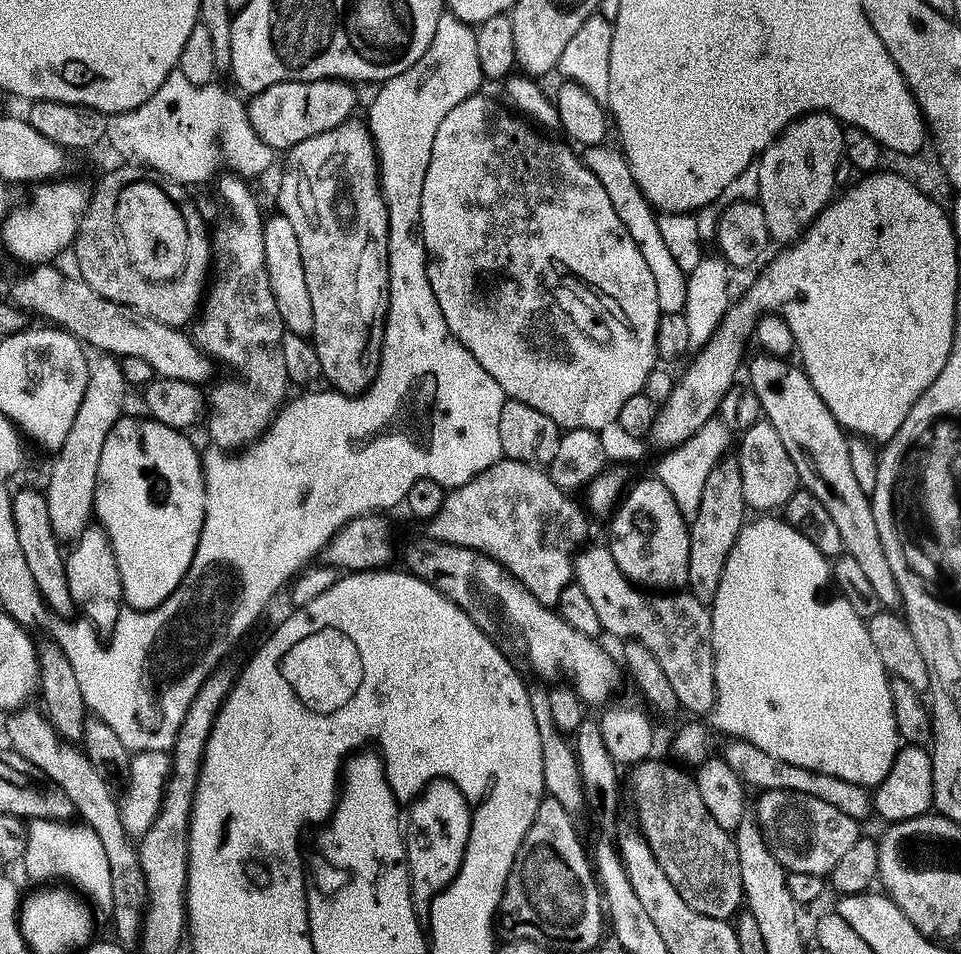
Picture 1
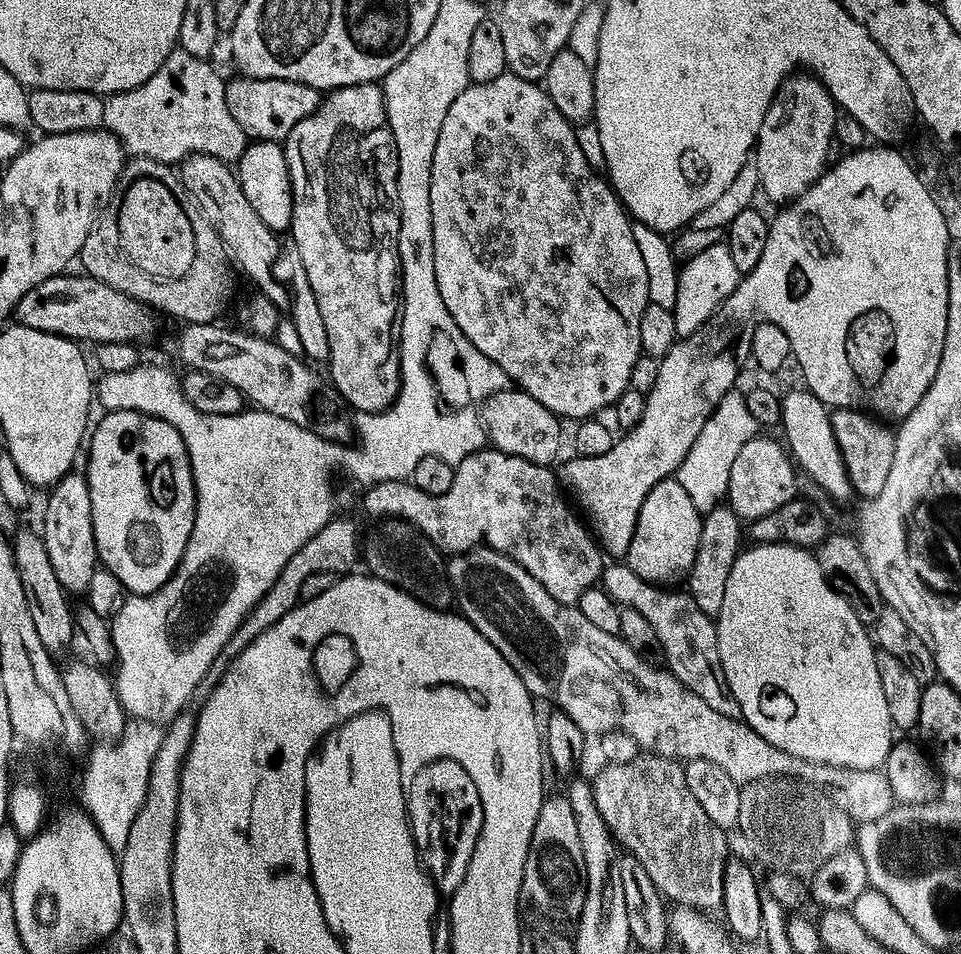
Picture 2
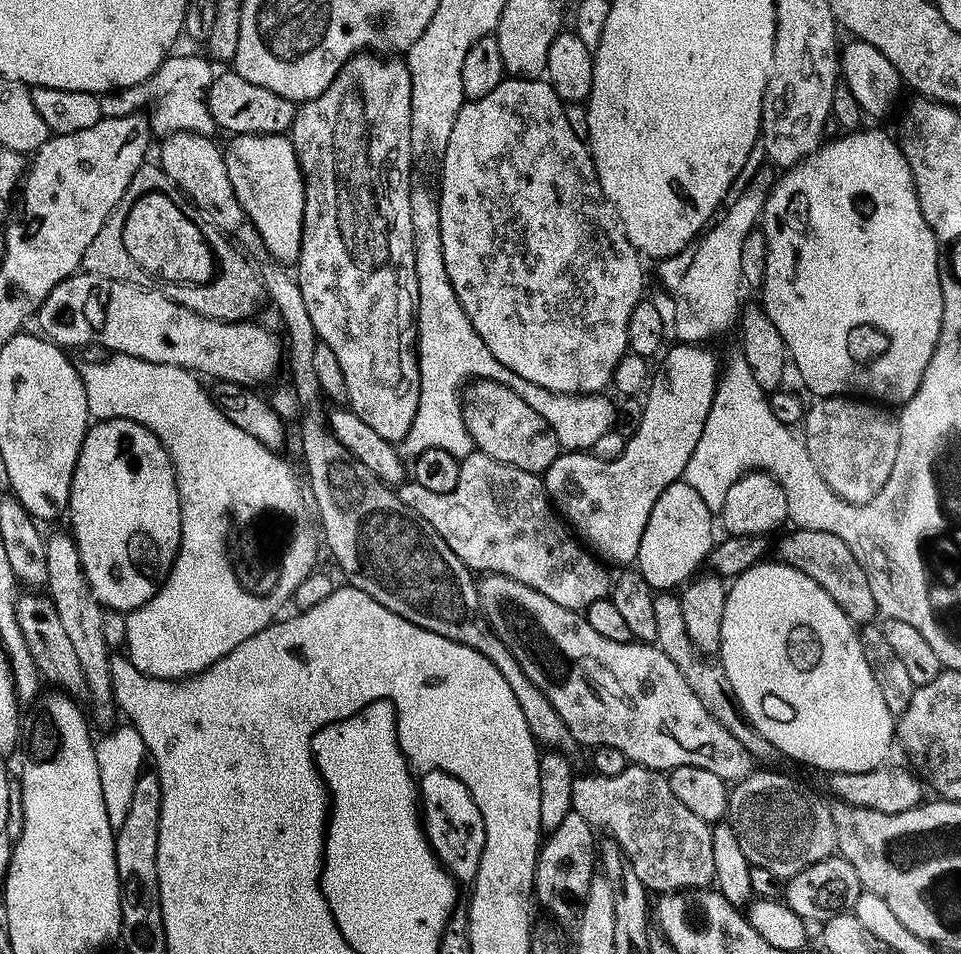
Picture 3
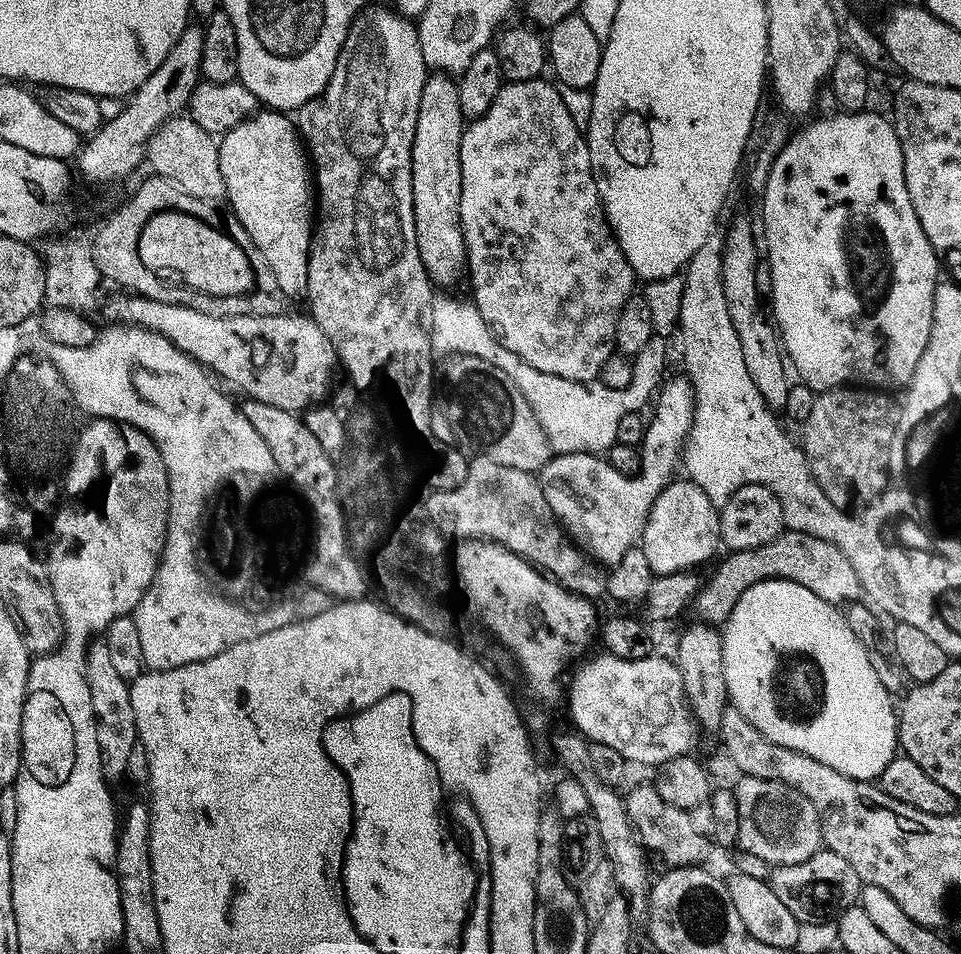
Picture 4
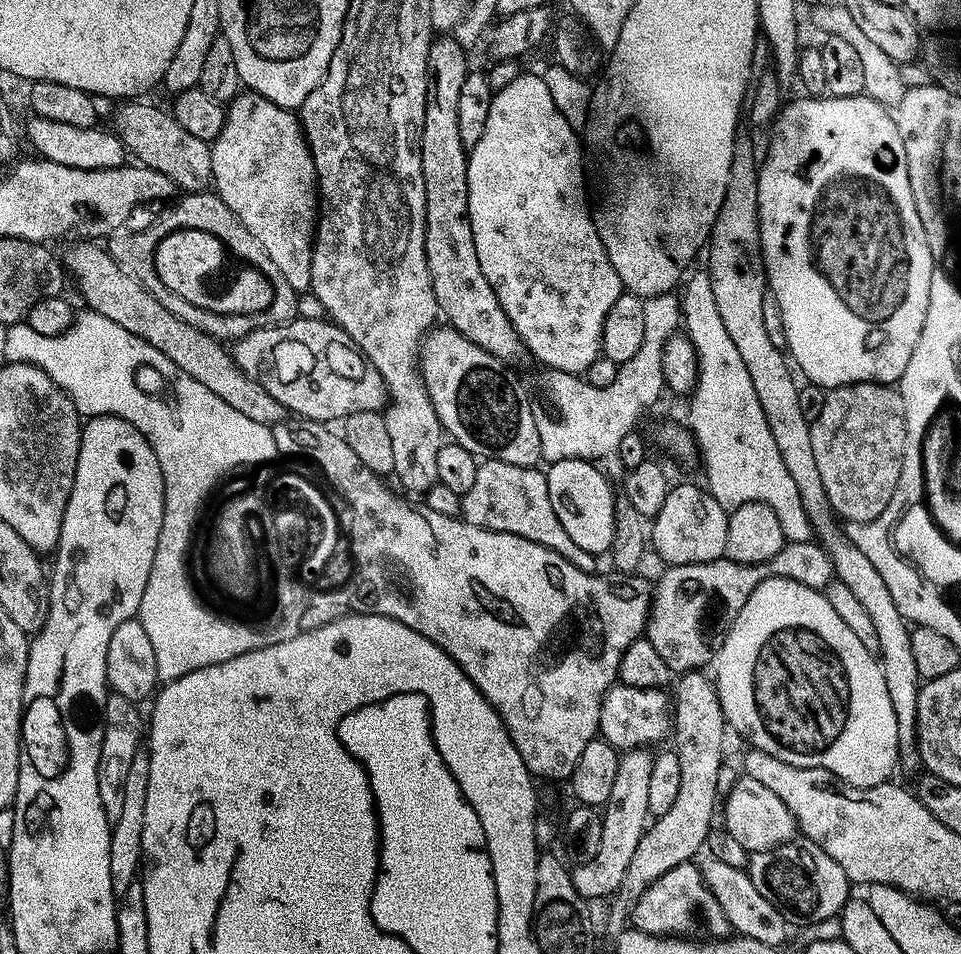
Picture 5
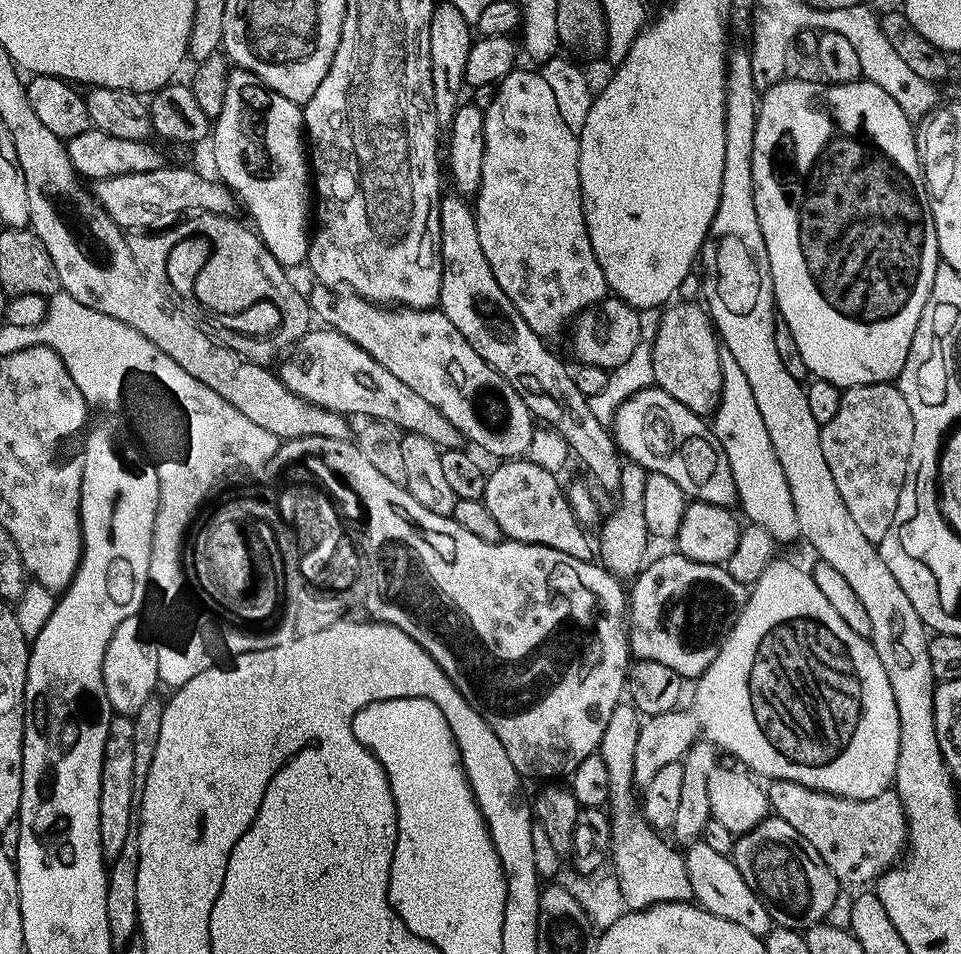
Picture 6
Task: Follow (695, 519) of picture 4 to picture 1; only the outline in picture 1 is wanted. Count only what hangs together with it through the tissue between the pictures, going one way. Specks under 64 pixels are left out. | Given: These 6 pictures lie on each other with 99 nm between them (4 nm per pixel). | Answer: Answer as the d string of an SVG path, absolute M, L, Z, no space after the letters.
M651 479L638 481L632 489L629 487L615 509L611 517L612 557L624 577L641 589L680 590L688 582L690 524L678 508L678 502L674 502L674 494L666 490L660 479Z

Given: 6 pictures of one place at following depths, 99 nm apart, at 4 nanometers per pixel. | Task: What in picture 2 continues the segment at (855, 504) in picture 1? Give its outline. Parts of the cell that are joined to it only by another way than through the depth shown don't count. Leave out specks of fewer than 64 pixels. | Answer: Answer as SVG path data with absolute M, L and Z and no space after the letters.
M799 391L790 393L788 397L785 395L782 400L780 424L782 429L784 428L783 443L799 471L803 475L805 472L830 499L853 499L852 483L846 474L846 466L842 462L842 454L834 438L829 409L813 392Z

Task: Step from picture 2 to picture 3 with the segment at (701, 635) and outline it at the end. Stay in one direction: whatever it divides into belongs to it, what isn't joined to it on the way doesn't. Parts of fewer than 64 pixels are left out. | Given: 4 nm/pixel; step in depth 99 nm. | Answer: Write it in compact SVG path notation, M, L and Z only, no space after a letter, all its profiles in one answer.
M664 590L656 596L654 622L658 622L655 643L664 651L666 658L670 658L670 662L674 662L678 670L682 670L686 682L690 682L690 690L698 694L698 702L702 702L702 706L706 706L706 710L710 710L710 714L714 714L714 718L718 718L718 722L722 722L722 726L726 726L726 730L730 730L730 734L734 734L734 738L738 738L738 742L746 746L752 757L773 755L772 743L762 738L762 734L758 734L752 723L744 717L744 712L740 709L740 701L734 694L734 686L730 686L730 678L726 678L724 673L723 664L715 659L706 658L705 653L701 652L700 647L690 638L686 630L686 621L682 618L679 595Z

